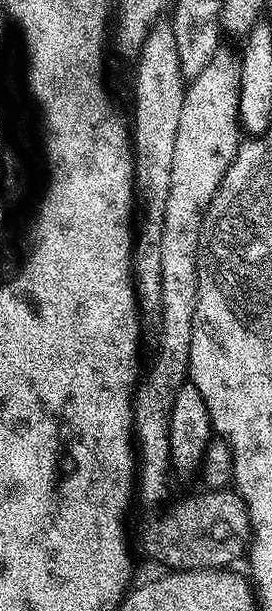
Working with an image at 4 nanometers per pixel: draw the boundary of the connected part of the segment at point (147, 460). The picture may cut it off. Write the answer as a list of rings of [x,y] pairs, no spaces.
[[[220,48],[215,56],[213,56],[211,62],[205,66],[203,71],[193,78],[184,89],[183,100],[181,106],[180,123],[177,124],[177,139],[176,147],[173,148],[173,169],[172,179],[170,184],[170,194],[167,198],[166,212],[164,216],[164,226],[162,230],[162,241],[161,241],[161,274],[162,274],[162,316],[159,323],[159,330],[161,334],[159,336],[159,354],[155,360],[155,368],[151,372],[149,378],[149,384],[145,382],[140,383],[136,387],[136,391],[133,395],[133,407],[132,407],[132,421],[133,421],[133,438],[135,441],[135,447],[138,456],[137,464],[137,498],[147,506],[148,509],[155,510],[162,507],[167,501],[167,494],[169,492],[169,486],[167,480],[171,477],[171,453],[169,452],[169,416],[172,415],[173,403],[176,400],[177,392],[183,387],[184,383],[188,381],[190,375],[191,361],[189,360],[189,354],[192,352],[193,342],[193,316],[196,314],[196,300],[197,300],[197,288],[199,287],[199,244],[203,236],[204,218],[207,215],[209,204],[212,203],[213,196],[216,195],[217,188],[220,187],[221,180],[224,179],[225,172],[228,171],[229,165],[236,158],[236,154],[239,151],[240,145],[243,140],[243,134],[239,124],[239,104],[240,104],[240,59],[238,57],[232,57],[225,48]]]

